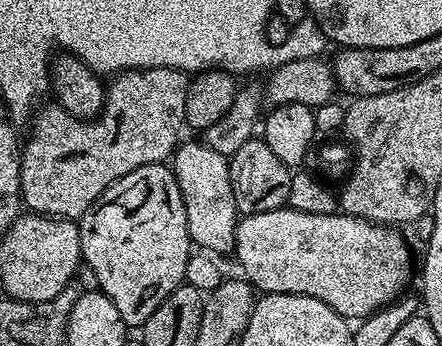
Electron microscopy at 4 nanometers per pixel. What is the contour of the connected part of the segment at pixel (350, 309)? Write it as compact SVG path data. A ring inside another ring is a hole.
M287 206L277 208L276 210L264 210L264 214L248 214L247 216L242 216L238 221L233 255L235 257L238 256L238 264L242 267L241 275L249 280L251 285L259 293L304 294L312 298L320 298L320 302L332 306L332 310L336 310L336 314L346 317L347 321L358 322L370 316L373 312L379 312L386 305L393 304L400 294L407 291L406 283L410 280L410 271L413 268L415 271L416 260L410 257L410 248L406 245L405 238L398 232L401 231L397 227L374 224L371 220L366 220L363 216L347 216L341 211L336 211L332 214L304 214L300 210Z

